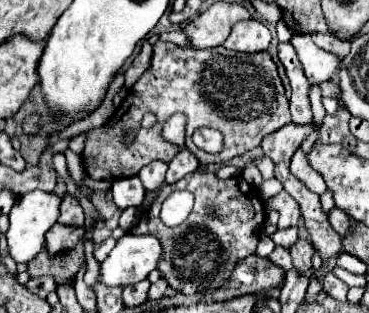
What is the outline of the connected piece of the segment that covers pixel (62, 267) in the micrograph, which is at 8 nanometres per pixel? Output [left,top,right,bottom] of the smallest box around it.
[27,241,84,284]

